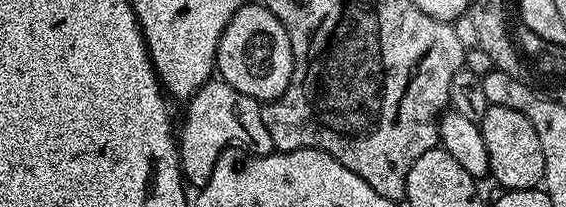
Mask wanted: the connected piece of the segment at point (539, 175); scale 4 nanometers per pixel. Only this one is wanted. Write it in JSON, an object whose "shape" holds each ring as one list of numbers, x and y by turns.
{"shape":[[490,105,487,115,479,124,483,143,487,143,492,180,497,180,505,191,538,188,545,176,543,147,539,147,539,135,535,135,535,127,531,127,529,120,511,107]]}

